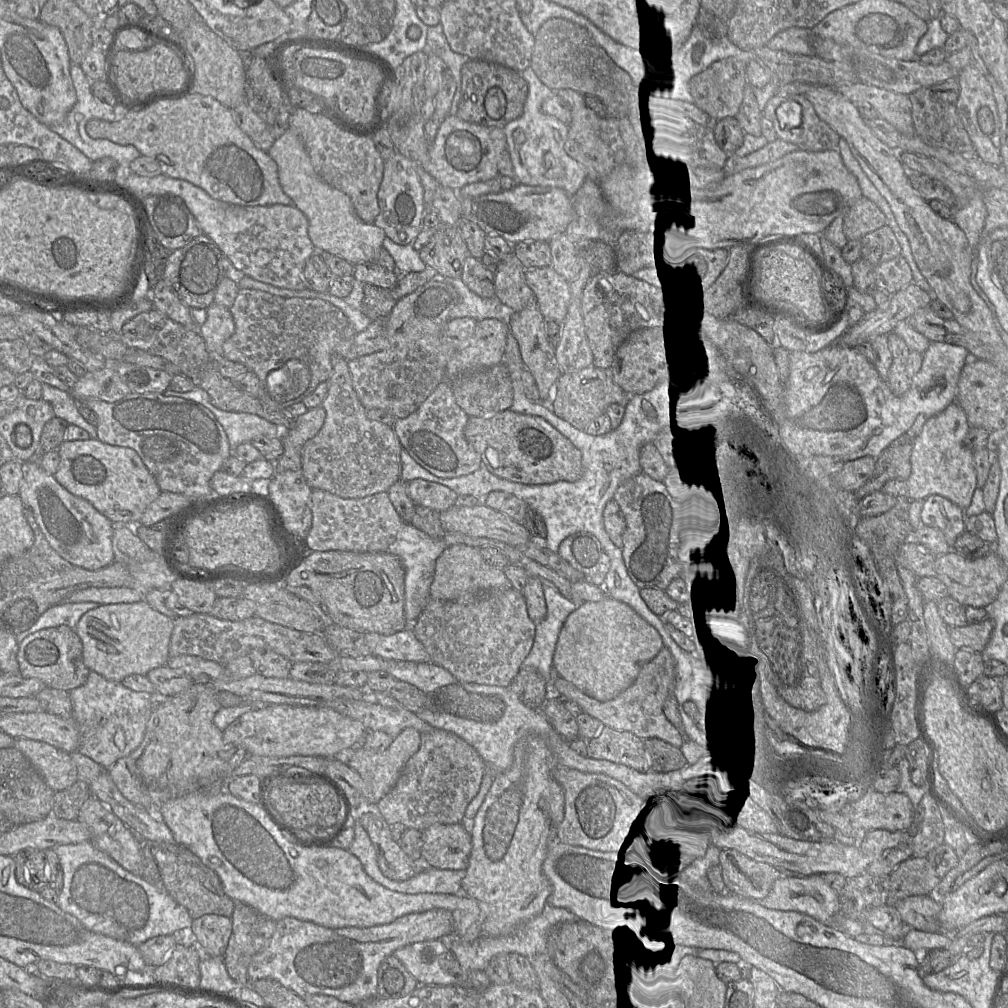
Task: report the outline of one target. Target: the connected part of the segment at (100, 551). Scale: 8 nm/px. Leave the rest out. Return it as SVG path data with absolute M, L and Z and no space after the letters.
M38 460L24 464L19 497L30 509L50 546L66 561L87 570L99 570L115 561L114 524L90 502L71 494L53 475L46 473Z

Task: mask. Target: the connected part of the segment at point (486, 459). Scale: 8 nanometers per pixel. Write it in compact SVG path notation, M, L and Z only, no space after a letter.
M505 410L488 416L470 417L464 430L467 441L494 475L520 484L575 482L583 475L582 453L544 418Z

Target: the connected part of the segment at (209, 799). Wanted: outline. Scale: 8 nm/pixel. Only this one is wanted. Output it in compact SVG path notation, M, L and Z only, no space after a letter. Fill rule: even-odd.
M227 789L217 794L193 792L163 803L159 811L162 821L171 830L175 843L190 850L219 876L227 896L275 921L293 917L327 928L367 928L389 924L410 913L445 909L453 916L453 933L464 941L472 942L482 935L482 911L476 900L462 894L403 894L391 891L369 877L359 859L348 850L331 847L304 848L294 844L259 804L235 797Z

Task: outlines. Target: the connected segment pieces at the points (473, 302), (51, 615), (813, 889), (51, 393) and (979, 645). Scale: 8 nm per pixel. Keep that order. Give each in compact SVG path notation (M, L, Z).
M436 274L433 279L450 283L459 293L460 302L450 311L450 319L471 317L477 321L483 319L497 319L509 323L512 311L497 296L482 298L469 290L462 278L446 278Z
M95 602L59 603L53 605L29 629L16 635L15 639L19 644L30 634L60 625L66 625L75 630L80 618L98 606L100 604Z
M778 871L767 895L757 902L770 909L804 913L826 925L839 913L838 893L818 874L805 876Z
M42 383L42 399L52 406L56 417L84 429L89 433L90 439L98 439L97 428L83 418L78 410L78 402L69 392Z
M986 617L979 623L967 624L962 627L950 627L949 633L957 649L982 652L991 637L993 628L993 620Z

